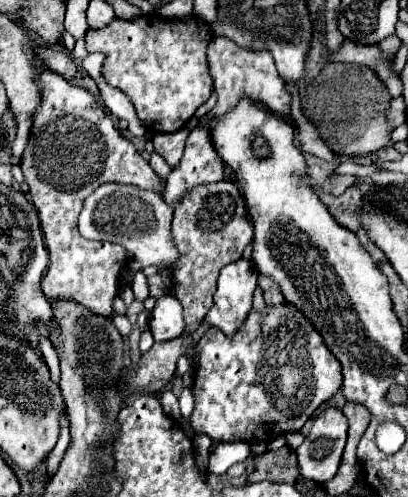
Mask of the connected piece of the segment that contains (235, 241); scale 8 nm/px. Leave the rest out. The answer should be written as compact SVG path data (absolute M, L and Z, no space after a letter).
M231 180L197 186L173 212L173 240L181 250L181 262L173 270L179 280L175 296L183 304L185 322L201 322L213 306L219 270L241 258L245 246L253 240L253 226L247 220L245 198Z

